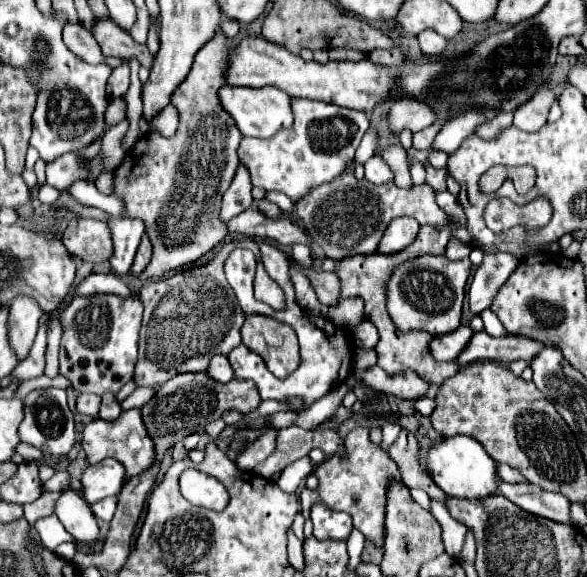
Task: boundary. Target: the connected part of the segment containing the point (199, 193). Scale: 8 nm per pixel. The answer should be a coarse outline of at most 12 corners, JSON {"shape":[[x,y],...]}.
{"shape":[[227,38],[173,92],[175,136],[145,134],[115,170],[153,258],[141,280],[195,264],[241,132],[223,112]]}

